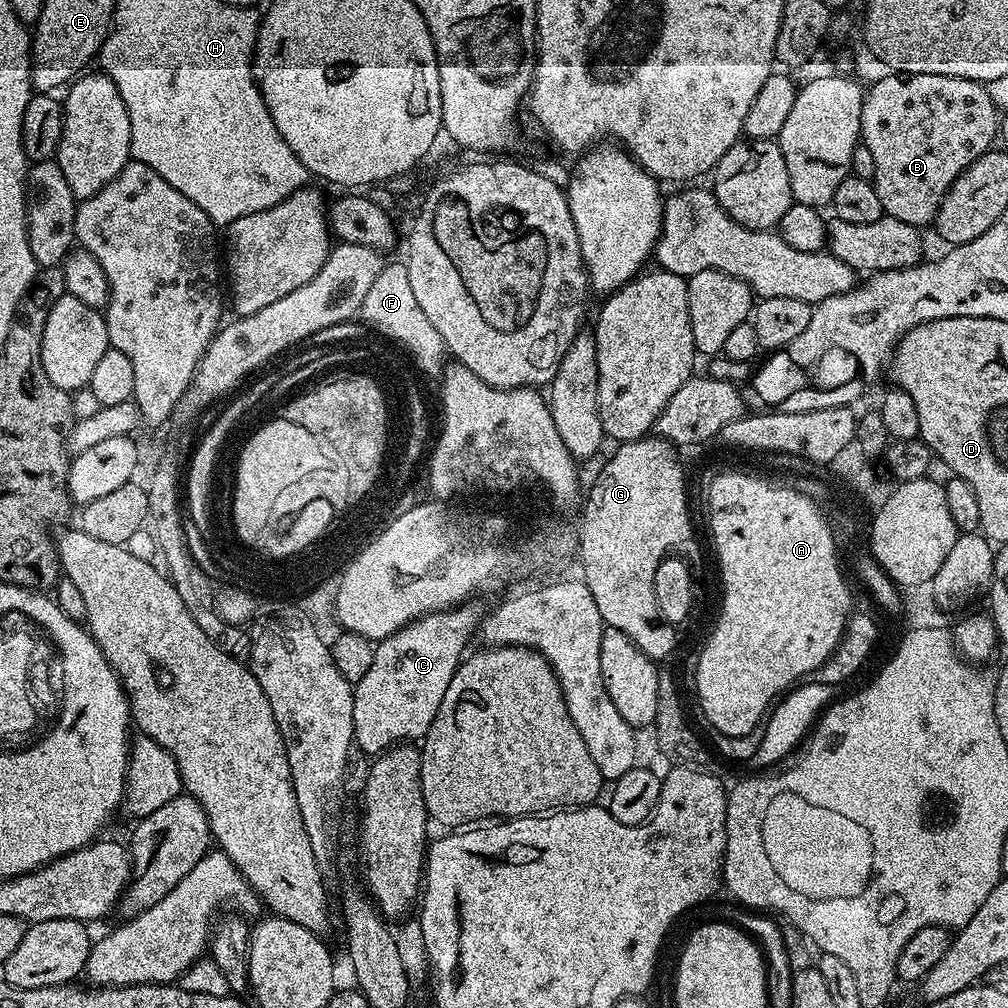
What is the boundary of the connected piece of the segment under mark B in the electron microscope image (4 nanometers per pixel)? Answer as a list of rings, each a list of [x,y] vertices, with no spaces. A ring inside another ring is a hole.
[[[942,74],[884,75],[888,76],[882,77],[864,93],[860,139],[874,162],[874,183],[884,215],[923,229],[924,224],[931,225],[935,221],[942,198],[955,180],[997,143],[998,109],[979,79],[967,80]]]

